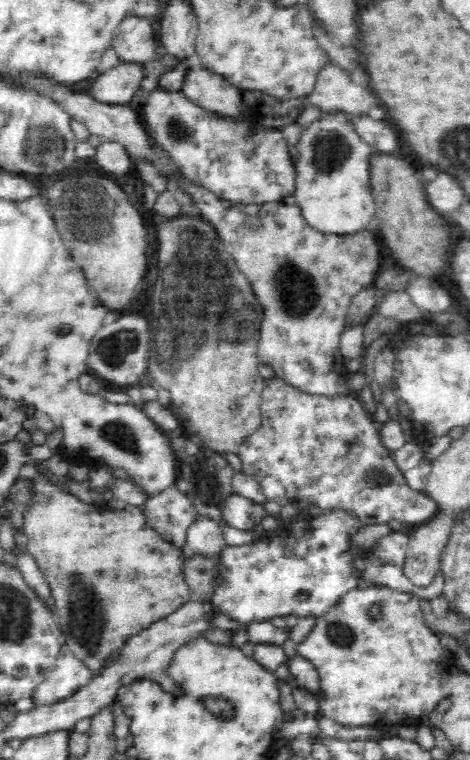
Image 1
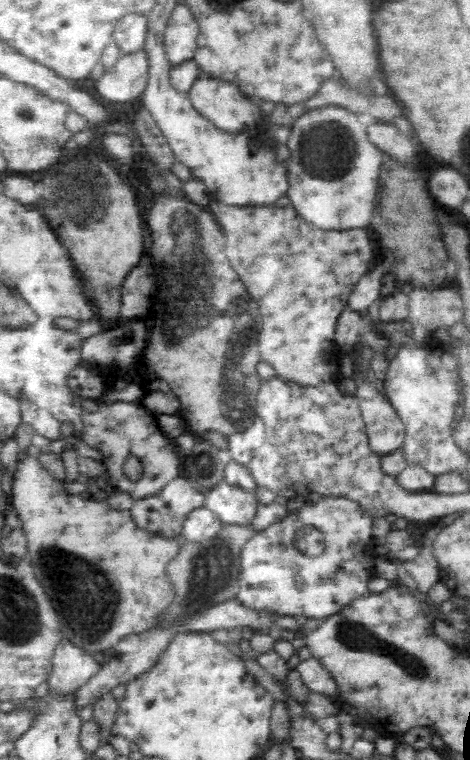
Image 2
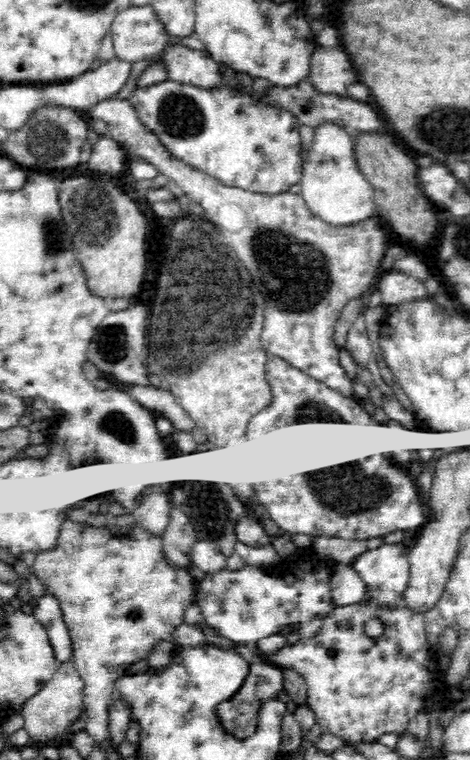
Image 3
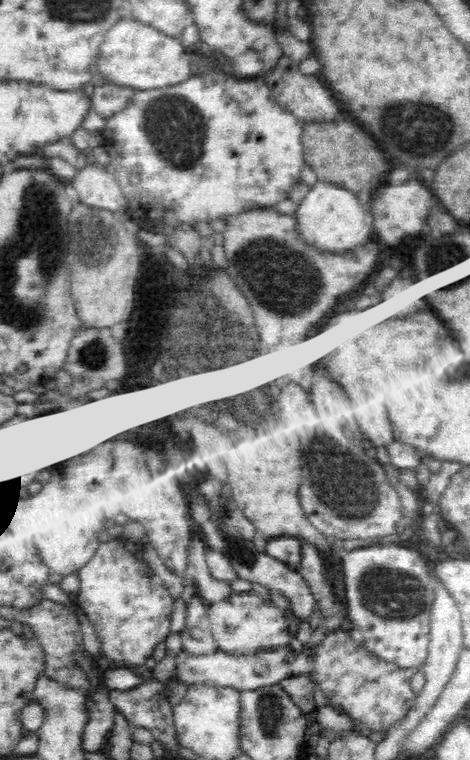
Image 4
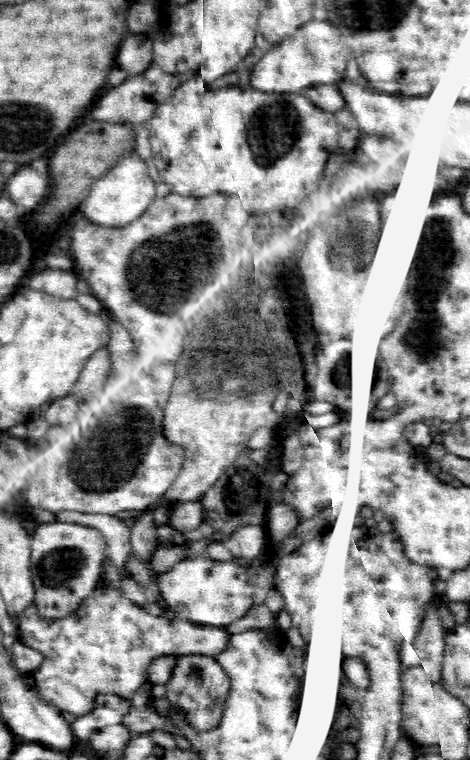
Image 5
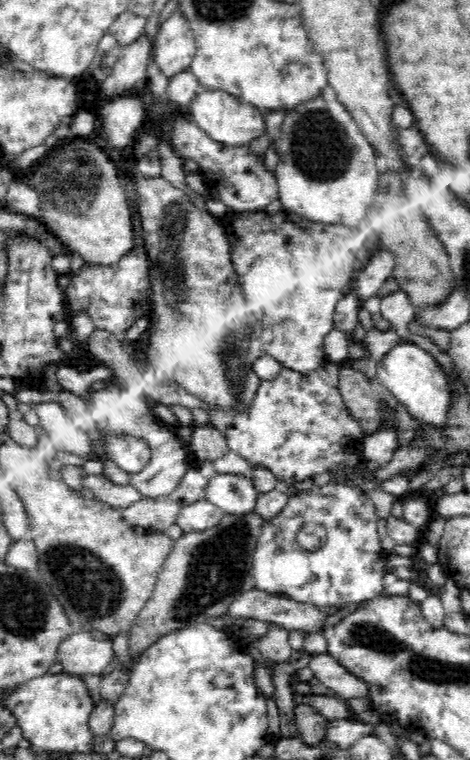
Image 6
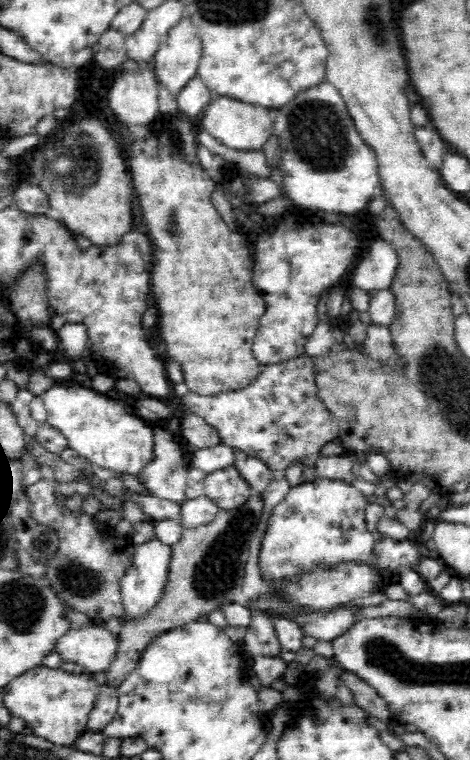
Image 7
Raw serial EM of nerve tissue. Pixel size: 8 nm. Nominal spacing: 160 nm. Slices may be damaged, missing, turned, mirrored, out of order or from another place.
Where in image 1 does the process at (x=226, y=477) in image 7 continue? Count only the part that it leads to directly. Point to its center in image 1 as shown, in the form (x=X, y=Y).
(x=238, y=513)

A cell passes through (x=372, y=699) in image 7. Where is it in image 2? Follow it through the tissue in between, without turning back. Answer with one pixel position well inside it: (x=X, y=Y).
(x=318, y=680)

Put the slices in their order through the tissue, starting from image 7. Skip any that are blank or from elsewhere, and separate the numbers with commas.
7, 6, 2, 1, 3, 5, 4

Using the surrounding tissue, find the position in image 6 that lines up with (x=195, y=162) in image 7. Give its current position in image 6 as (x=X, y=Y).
(x=190, y=165)

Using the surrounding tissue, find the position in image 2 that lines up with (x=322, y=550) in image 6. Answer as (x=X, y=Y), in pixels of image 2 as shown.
(x=317, y=553)

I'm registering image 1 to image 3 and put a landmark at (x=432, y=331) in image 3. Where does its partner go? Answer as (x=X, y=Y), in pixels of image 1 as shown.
(x=433, y=344)

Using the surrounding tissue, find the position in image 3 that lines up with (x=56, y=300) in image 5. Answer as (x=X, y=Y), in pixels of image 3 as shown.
(x=402, y=301)

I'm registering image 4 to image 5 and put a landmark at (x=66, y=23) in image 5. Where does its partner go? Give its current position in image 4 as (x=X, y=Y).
(x=377, y=25)

